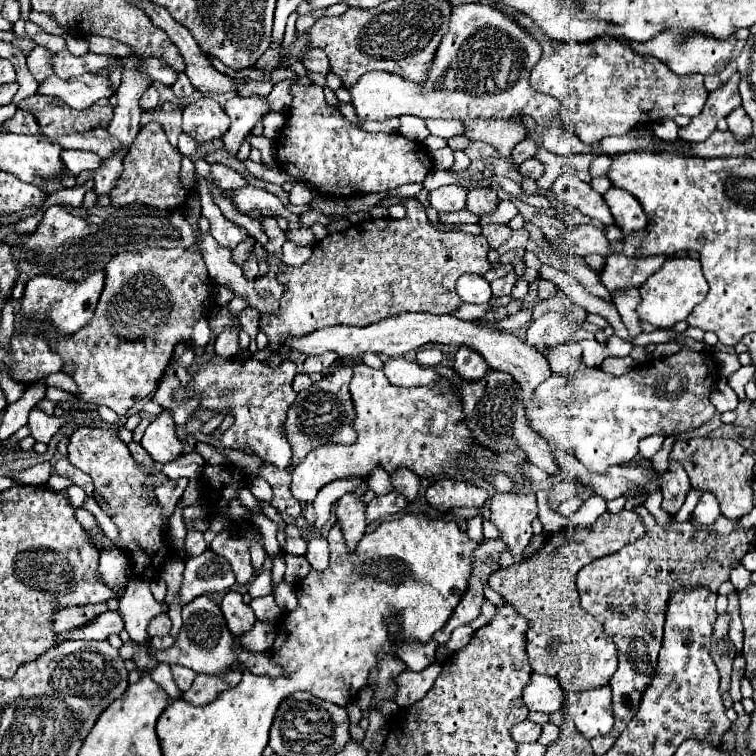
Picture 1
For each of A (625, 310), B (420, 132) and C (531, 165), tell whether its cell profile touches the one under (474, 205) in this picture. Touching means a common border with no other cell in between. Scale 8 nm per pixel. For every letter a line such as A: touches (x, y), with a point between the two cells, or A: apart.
A: apart
B: apart
C: apart

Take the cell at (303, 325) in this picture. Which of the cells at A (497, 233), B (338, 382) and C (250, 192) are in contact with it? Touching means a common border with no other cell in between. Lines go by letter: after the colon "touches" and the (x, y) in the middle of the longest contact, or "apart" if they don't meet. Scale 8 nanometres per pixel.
A: touches (486, 240)
B: apart
C: apart

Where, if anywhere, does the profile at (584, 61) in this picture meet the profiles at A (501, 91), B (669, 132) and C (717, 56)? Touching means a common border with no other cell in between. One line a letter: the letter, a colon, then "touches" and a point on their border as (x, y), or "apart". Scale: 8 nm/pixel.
A: touches (537, 63)
B: touches (659, 119)
C: touches (665, 63)

